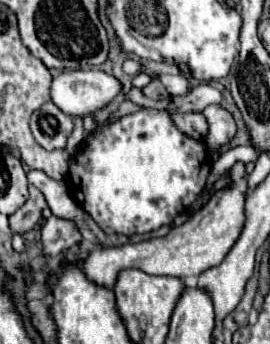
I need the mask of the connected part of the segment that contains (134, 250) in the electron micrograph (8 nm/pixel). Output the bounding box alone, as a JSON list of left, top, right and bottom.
[82,163,248,289]

